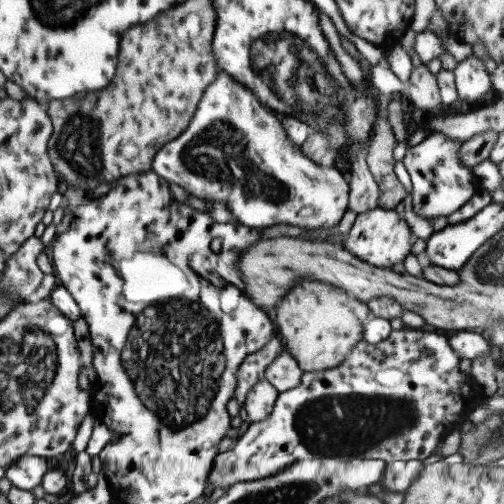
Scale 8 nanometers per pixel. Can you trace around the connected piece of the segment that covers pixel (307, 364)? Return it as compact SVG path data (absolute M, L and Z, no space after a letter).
M297 278L270 309L270 314L284 351L297 360L297 366L305 373L333 368L349 357L353 346L362 339L362 328L370 313L366 303L353 299L341 288Z

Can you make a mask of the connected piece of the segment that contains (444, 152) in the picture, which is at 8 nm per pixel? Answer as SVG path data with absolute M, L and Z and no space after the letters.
M431 131L419 144L406 149L400 162L411 181L412 216L419 215L428 222L433 222L433 217L437 215L449 216L478 191L477 180L471 175L471 170L458 162L457 149L460 144L449 141L439 132Z

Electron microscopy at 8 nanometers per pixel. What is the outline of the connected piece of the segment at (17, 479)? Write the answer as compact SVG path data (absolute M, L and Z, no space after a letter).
M20 456L4 471L4 477L19 490L35 488L40 484L43 474L47 472L46 457Z

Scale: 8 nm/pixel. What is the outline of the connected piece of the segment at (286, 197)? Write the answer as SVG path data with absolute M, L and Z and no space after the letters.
M218 70L217 77L205 87L185 132L157 150L150 171L168 183L173 182L183 187L187 194L195 198L227 206L234 220L249 228L290 224L318 230L336 226L348 210L347 180L334 167L323 167L310 162L301 153L301 146L289 140L278 116L258 102L251 89L235 81L225 71Z

